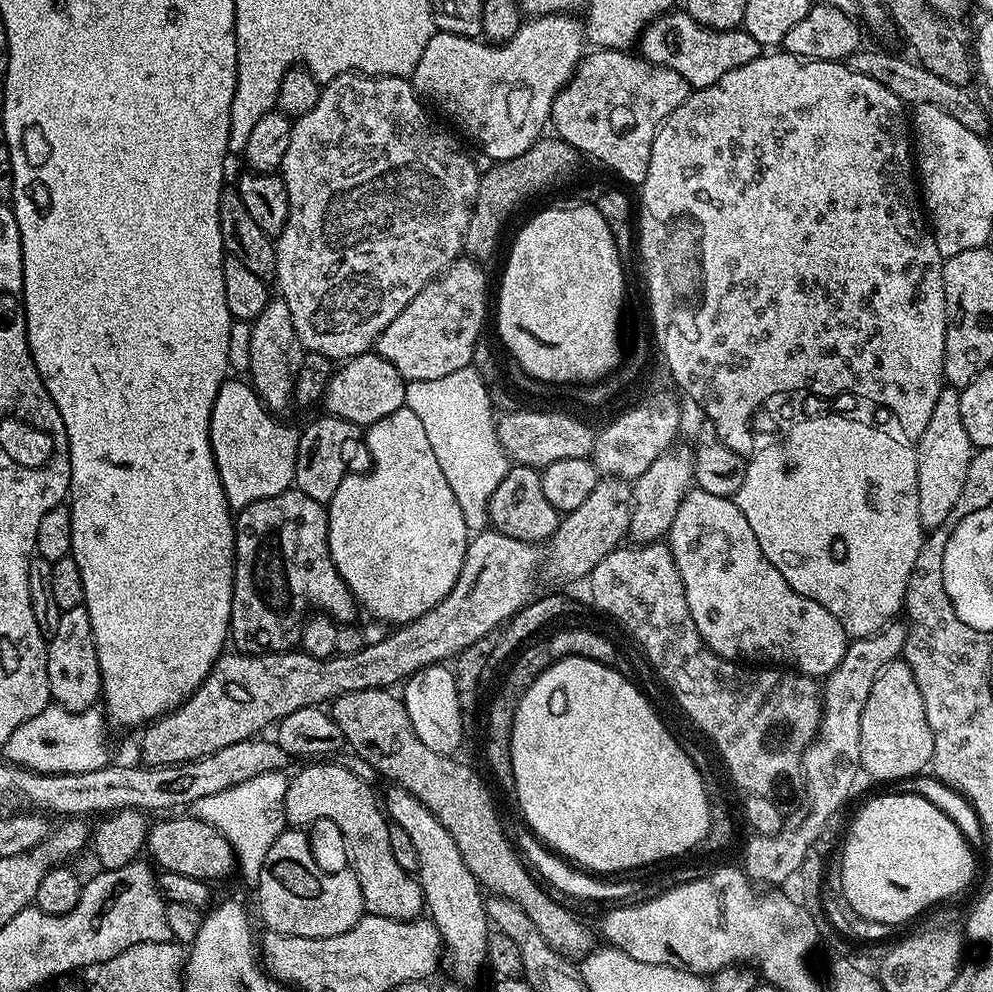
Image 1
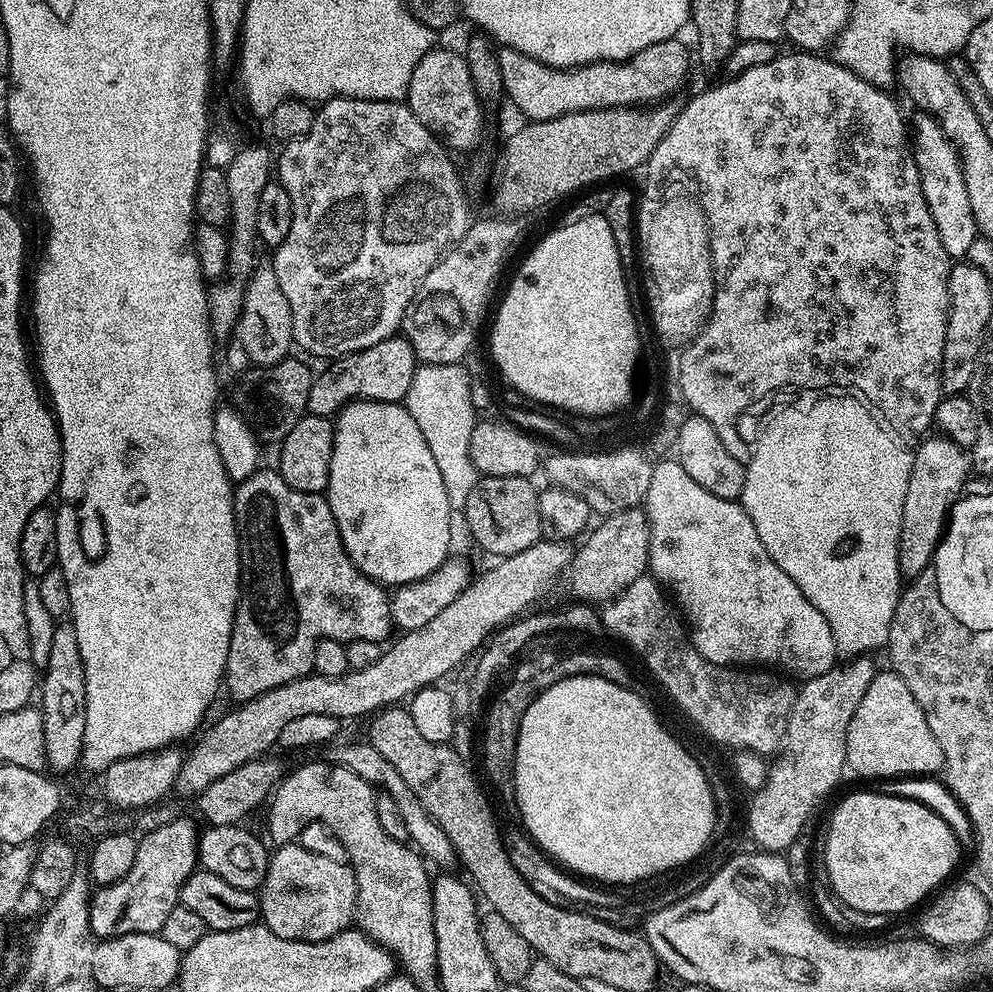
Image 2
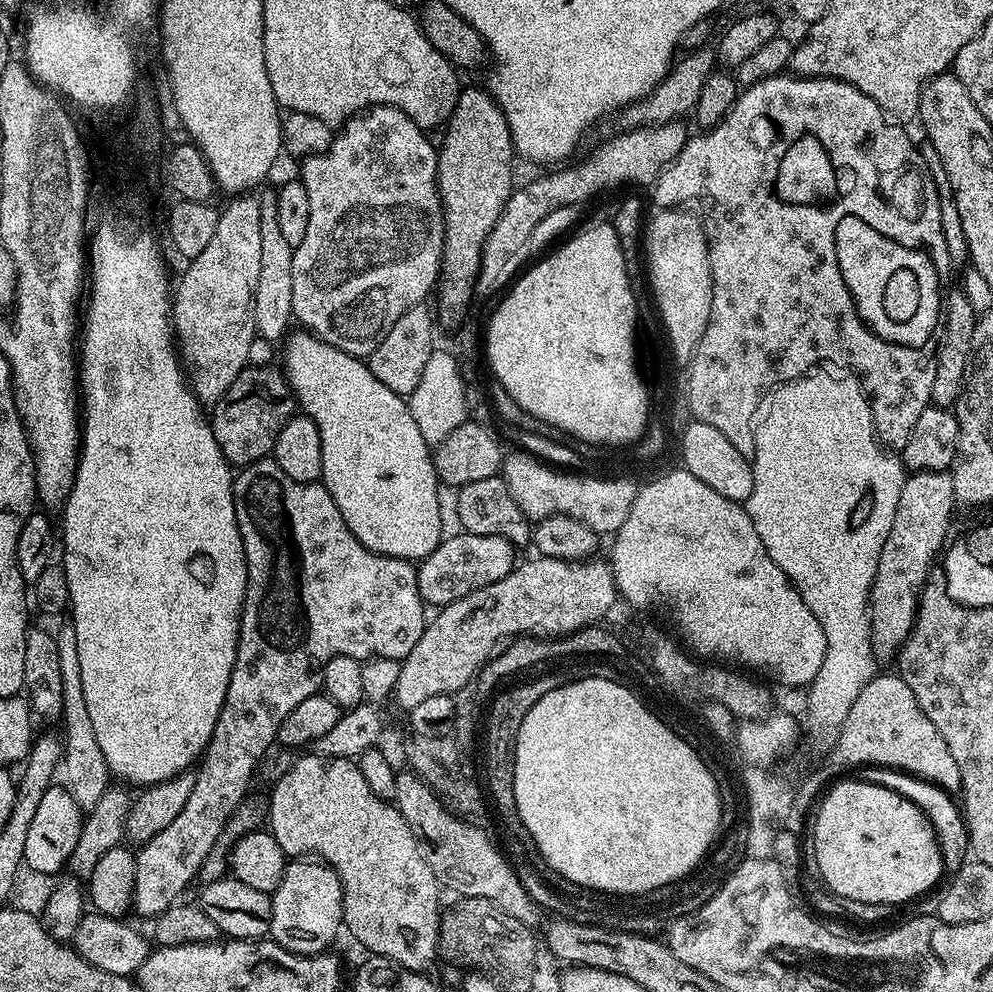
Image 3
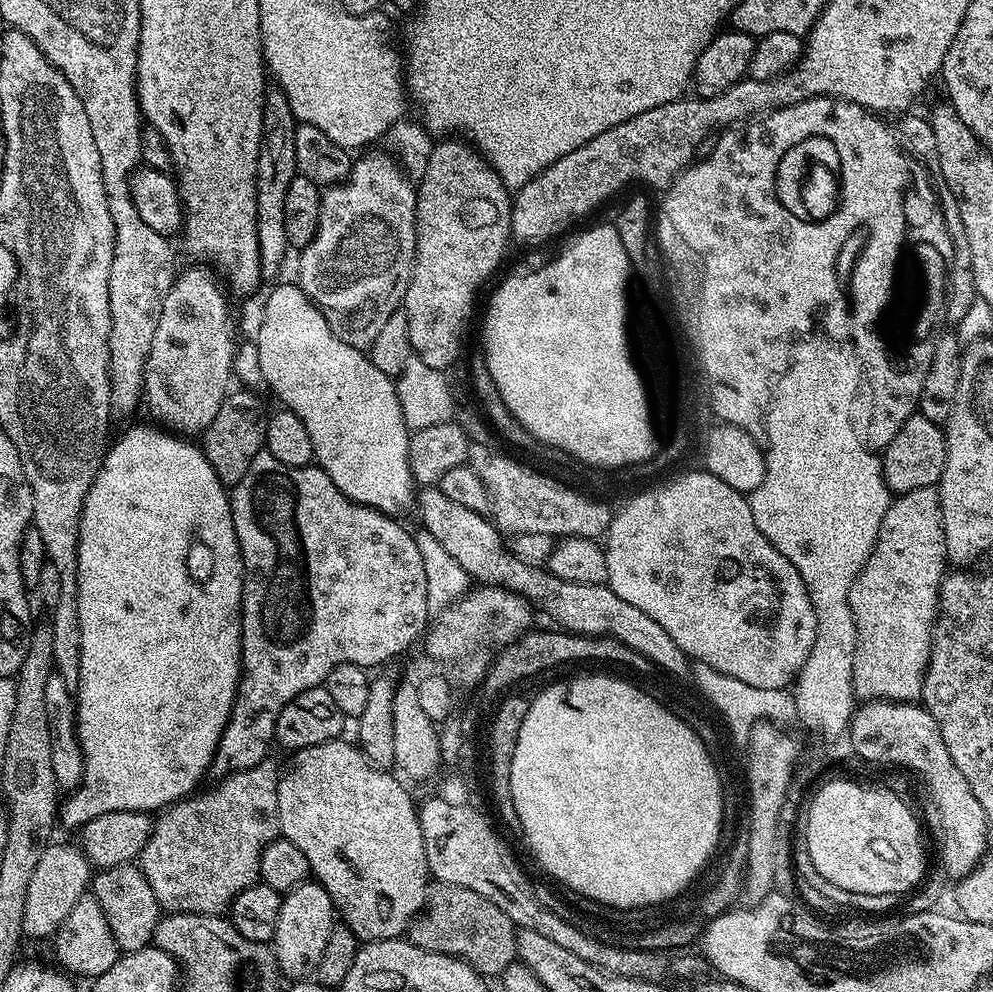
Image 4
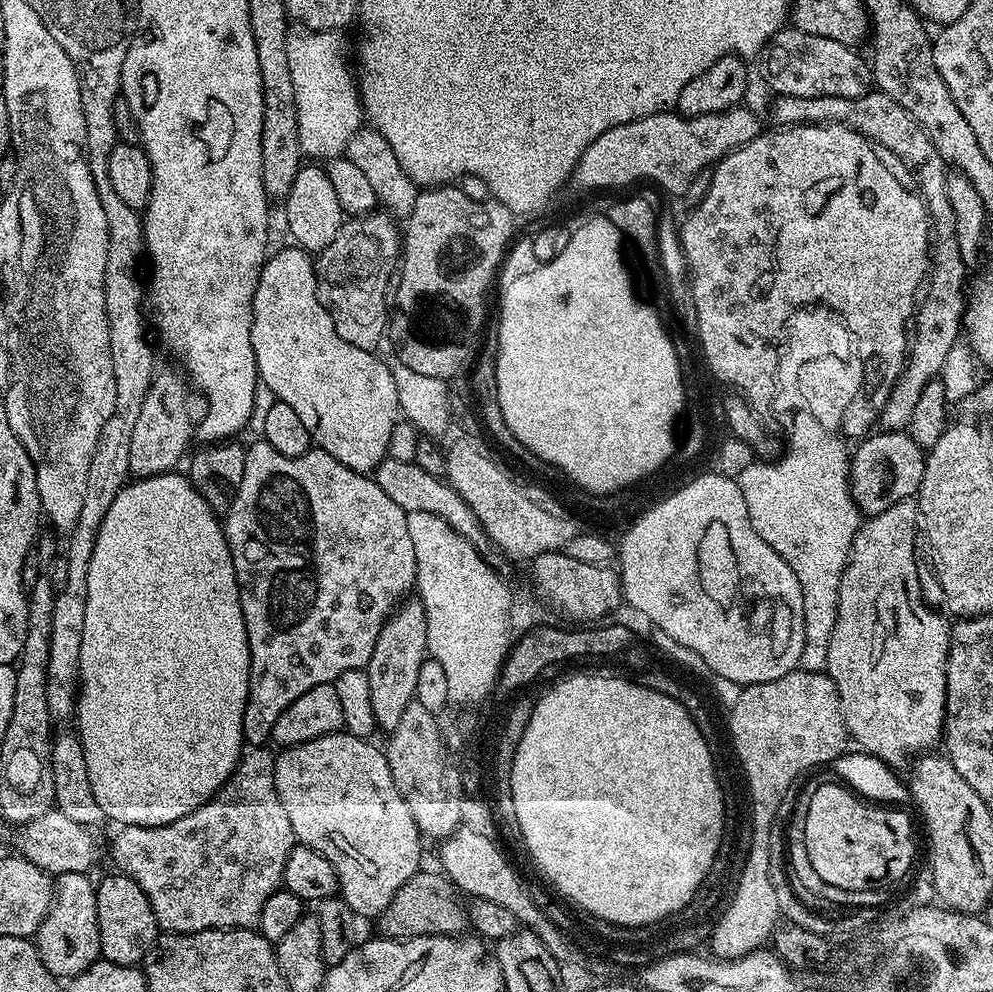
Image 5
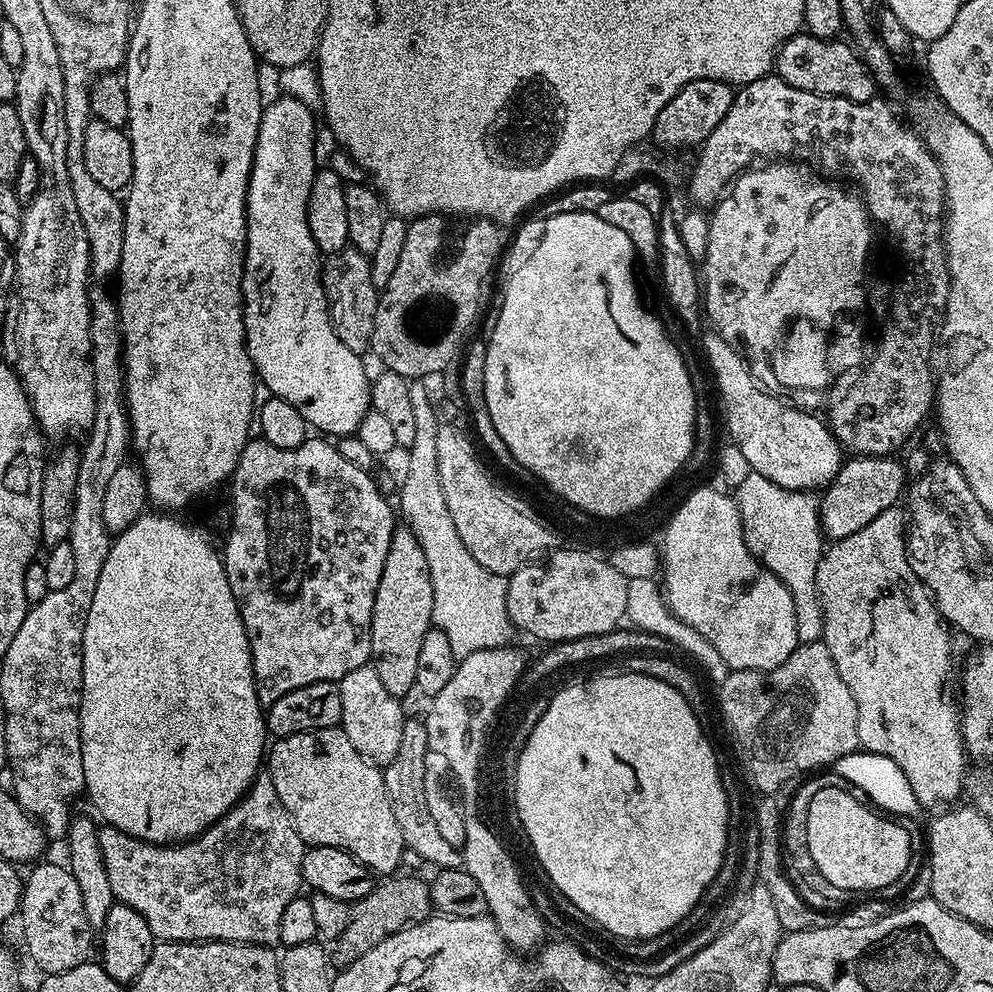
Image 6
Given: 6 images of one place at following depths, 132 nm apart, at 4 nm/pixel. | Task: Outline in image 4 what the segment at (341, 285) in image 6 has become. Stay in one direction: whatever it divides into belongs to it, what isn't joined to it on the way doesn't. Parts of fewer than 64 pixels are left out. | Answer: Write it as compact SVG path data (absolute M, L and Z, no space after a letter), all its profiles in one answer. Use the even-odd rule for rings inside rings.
M368 150L363 153L364 156L355 161L352 165L352 173L343 184L334 184L323 189L320 198L320 221L318 222L318 230L314 234L314 238L299 253L300 256L300 277L298 283L301 290L320 307L321 314L326 318L326 322L330 326L330 330L334 330L334 334L338 334L338 338L342 338L342 342L346 342L350 346L361 350L371 349L371 346L378 334L382 331L382 326L389 321L390 316L394 314L404 303L404 295L412 281L412 271L416 265L416 188L413 181L409 179L407 172L401 165L401 161L391 156L393 153L388 152L372 152L376 150Z

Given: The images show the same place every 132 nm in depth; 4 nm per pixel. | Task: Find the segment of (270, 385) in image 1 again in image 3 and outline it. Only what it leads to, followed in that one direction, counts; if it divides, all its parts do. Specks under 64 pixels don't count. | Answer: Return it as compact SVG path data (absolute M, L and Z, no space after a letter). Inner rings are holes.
M270 190L259 197L260 225L262 226L262 270L258 270L258 286L254 290L254 326L261 341L279 341L285 335L288 323L293 323L292 314L292 249L293 244L282 238L278 227L278 210L276 209L276 192ZM284 332L284 333L283 333ZM281 335L281 336L280 336ZM280 336L280 337L279 337Z

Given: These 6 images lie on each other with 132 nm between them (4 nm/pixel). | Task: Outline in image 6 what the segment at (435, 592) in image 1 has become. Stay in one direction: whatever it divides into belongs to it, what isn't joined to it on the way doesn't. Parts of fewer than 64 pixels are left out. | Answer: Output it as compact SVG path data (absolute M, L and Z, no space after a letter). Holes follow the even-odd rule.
M281 95L280 100L265 103L264 113L258 126L258 142L254 150L254 162L248 179L248 201L246 202L246 214L248 215L248 237L246 238L246 258L244 259L244 337L248 343L248 353L252 359L252 366L256 370L259 383L269 389L271 395L282 398L302 414L302 418L317 433L328 438L339 438L359 433L360 426L364 422L364 416L370 411L372 403L372 389L370 387L370 373L364 369L361 353L350 350L332 325L332 314L328 302L328 293L324 287L322 275L322 253L316 247L316 239L312 237L310 222L308 221L308 203L312 197L312 187L316 181L318 163L316 164L316 120L312 117L313 109L303 104L301 100L295 100L293 96Z

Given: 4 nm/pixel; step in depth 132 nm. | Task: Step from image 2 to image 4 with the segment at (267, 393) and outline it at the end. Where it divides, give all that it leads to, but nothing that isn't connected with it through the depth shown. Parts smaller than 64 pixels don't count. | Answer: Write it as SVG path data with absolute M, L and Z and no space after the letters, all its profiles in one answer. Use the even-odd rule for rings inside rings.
M232 390L222 402L218 414L214 414L214 422L210 422L208 429L202 433L202 447L206 458L225 486L235 486L242 474L250 470L250 462L254 462L254 458L265 447L269 415L270 408L264 405L262 397L255 396L252 392Z

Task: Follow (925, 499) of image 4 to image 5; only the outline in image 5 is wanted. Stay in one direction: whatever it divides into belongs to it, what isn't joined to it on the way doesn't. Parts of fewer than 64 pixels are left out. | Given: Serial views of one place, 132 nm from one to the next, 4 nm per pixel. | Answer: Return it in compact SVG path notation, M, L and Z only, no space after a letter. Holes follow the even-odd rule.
M915 499L903 500L890 510L882 510L882 514L869 516L863 521L858 534L852 543L852 549L848 555L848 562L844 565L842 582L838 590L838 618L834 622L834 634L830 634L830 646L828 647L827 674L836 683L842 718L848 727L849 737L857 740L859 747L872 756L876 756L882 762L899 766L907 765L913 758L921 754L928 754L932 748L941 743L944 735L944 711L946 710L946 666L948 665L948 651L952 645L950 620L947 615L939 616L931 612L924 605L924 592L920 589L920 576L916 573L916 544L918 548L918 513Z

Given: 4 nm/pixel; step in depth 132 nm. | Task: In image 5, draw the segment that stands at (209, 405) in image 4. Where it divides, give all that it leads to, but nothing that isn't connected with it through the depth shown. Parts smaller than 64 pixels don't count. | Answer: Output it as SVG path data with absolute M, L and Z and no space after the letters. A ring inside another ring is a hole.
M157 371L150 390L146 390L146 402L142 402L142 411L138 414L134 434L130 438L128 470L133 477L157 476L173 471L176 463L183 458L184 451L185 456L189 451L188 443L196 436L197 424L208 413L208 403L203 396L179 371L176 372Z

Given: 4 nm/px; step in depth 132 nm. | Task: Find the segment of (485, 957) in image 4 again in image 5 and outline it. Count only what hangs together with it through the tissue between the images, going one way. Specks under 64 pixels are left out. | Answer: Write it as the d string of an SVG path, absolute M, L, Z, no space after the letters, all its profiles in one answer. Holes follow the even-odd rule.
M416 872L405 882L402 890L390 898L378 917L381 937L412 940L415 936L455 936L469 927L466 904L461 893L447 876L436 872Z

